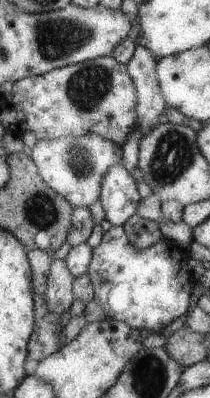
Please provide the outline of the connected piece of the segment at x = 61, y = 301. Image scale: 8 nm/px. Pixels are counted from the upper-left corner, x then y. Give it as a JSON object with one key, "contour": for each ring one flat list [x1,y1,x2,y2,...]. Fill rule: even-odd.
{"contour":[[52,258,44,293,44,299,52,313,60,316,64,311,70,310,75,301,72,292,74,280,64,260]]}

